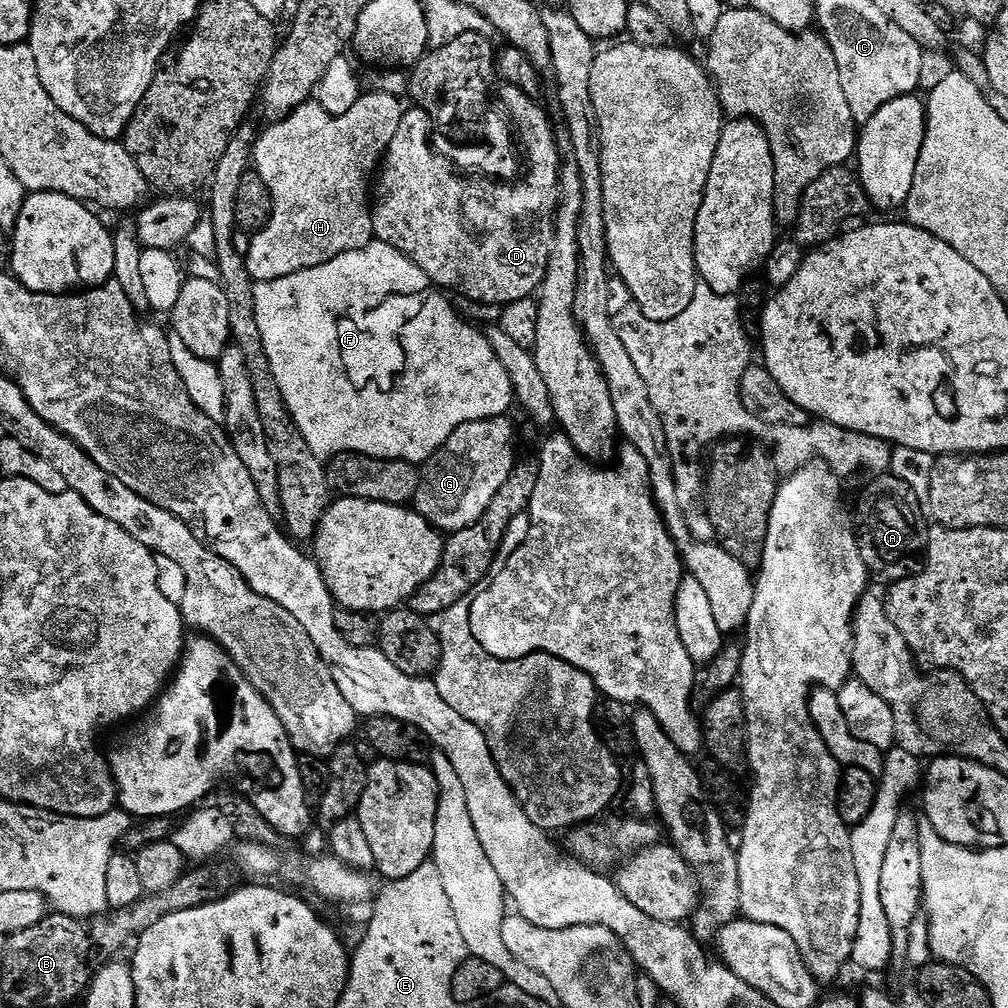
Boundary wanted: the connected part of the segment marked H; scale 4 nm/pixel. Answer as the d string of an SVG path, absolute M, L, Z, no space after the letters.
M373 90L369 96L368 93L361 95L360 101L341 116L330 115L318 102L309 102L298 106L284 120L269 123L268 129L257 135L254 170L262 182L266 182L272 195L272 217L263 230L251 237L248 255L244 257L253 281L286 278L298 270L322 266L338 258L338 254L362 250L362 246L372 243L370 185L390 142L394 142L394 134L398 134L398 126L406 111L400 100L399 95Z

